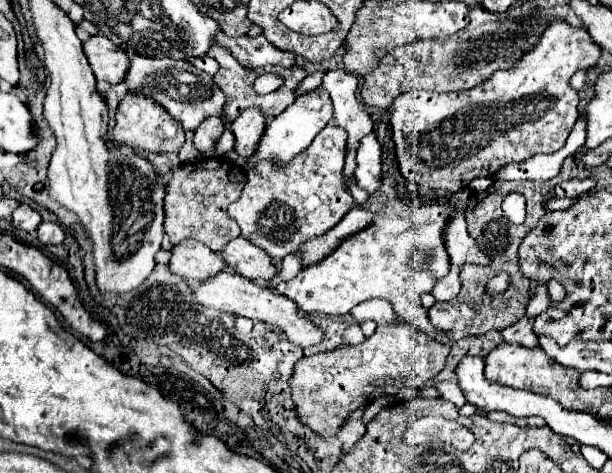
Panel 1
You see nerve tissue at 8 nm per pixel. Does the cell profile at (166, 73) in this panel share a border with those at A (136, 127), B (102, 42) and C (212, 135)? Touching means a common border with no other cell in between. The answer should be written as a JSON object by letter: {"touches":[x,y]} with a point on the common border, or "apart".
{"A":{"touches":[161,106]},"B":{"touches":[127,68]},"C":{"touches":[206,118]}}

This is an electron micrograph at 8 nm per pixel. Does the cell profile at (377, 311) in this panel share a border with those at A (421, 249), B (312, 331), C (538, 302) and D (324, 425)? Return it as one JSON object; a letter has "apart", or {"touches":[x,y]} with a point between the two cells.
{"A":{"touches":[379,298]},"B":"apart","C":"apart","D":{"touches":[388,322]}}

